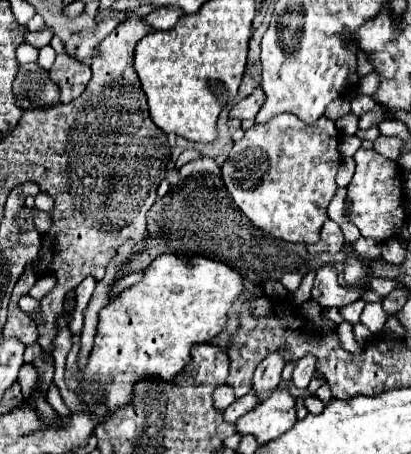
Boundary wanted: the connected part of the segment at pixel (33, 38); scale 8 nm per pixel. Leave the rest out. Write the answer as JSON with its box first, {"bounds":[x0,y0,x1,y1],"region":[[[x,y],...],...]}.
{"bounds":[27,27,53,49],"region":[[[45,27],[43,31],[39,31],[39,33],[27,33],[27,43],[29,45],[33,45],[33,47],[37,47],[37,49],[41,49],[41,47],[45,47],[45,45],[49,45],[49,41],[51,41],[51,37],[53,37],[53,33],[51,33],[51,29],[49,27]]]}

